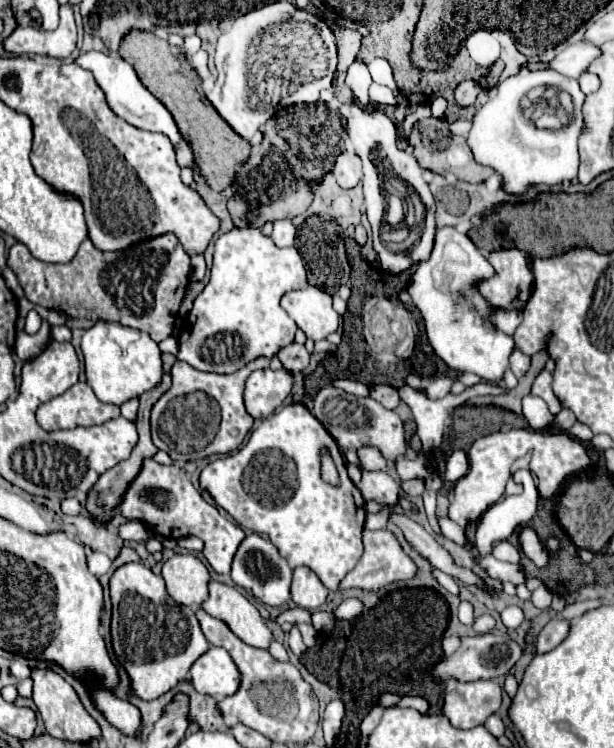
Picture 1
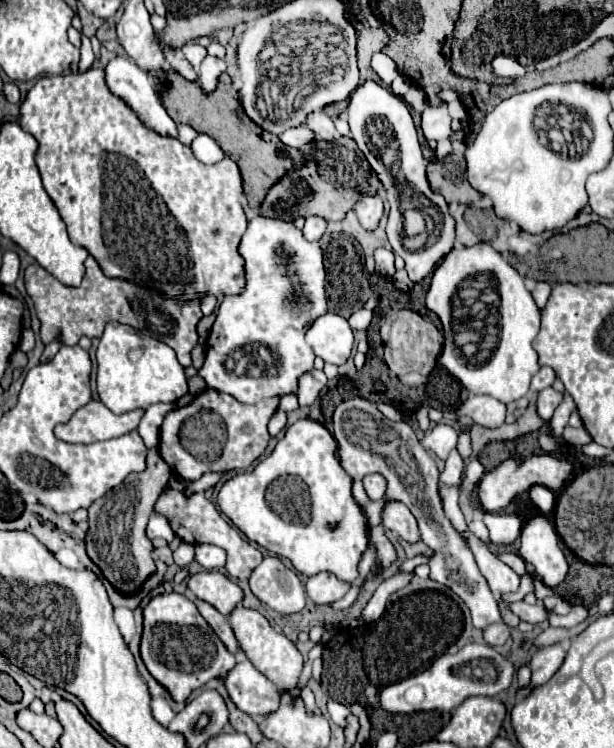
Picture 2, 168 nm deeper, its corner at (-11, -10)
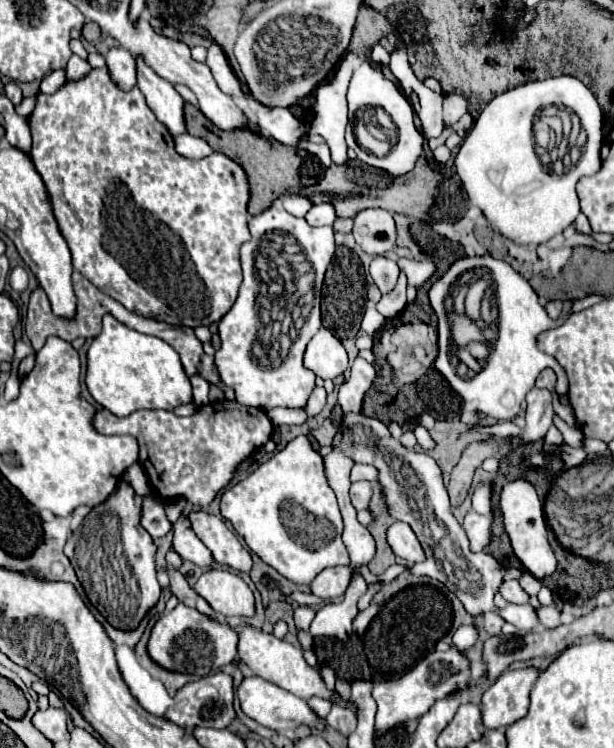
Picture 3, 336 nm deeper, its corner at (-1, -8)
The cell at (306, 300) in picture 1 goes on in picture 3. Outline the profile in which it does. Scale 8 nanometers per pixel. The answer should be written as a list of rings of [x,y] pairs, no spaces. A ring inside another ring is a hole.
[[[319,328],[319,332],[309,340],[305,348],[303,362],[323,380],[333,380],[347,370],[347,352],[341,340],[329,328]]]

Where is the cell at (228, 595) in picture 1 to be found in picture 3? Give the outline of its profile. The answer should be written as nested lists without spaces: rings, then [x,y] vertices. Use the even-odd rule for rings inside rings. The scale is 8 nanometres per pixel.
[[[251,626],[237,628],[237,634],[239,634],[239,644],[237,644],[239,658],[253,670],[253,674],[261,676],[263,680],[267,680],[271,684],[277,684],[283,690],[289,690],[291,694],[295,694],[303,700],[307,700],[309,696],[321,696],[321,698],[327,698],[327,700],[333,698],[331,692],[325,688],[323,678],[317,672],[317,668],[311,668],[305,662],[303,652],[299,648],[291,646],[285,640],[275,638],[273,634],[265,634],[263,630],[257,630],[257,628],[251,628]]]

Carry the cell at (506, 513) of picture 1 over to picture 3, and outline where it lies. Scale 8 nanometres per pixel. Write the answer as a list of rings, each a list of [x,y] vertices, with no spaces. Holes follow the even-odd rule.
[[[491,482],[481,484],[473,494],[473,510],[479,514],[491,514]]]

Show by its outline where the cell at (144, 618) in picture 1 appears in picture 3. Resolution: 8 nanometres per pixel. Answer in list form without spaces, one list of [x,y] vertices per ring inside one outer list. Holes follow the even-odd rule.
[[[177,604],[173,610],[163,612],[151,628],[147,642],[149,658],[169,672],[207,676],[237,658],[237,632],[231,626],[215,622],[195,608]]]

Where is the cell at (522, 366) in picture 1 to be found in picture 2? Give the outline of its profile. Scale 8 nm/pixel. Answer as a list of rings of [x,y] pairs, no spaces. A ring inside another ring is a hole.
[[[543,366],[543,368],[535,374],[535,378],[531,380],[531,390],[533,390],[533,392],[539,392],[539,390],[551,386],[551,384],[555,382],[555,378],[557,378],[555,370],[549,368],[549,366]]]

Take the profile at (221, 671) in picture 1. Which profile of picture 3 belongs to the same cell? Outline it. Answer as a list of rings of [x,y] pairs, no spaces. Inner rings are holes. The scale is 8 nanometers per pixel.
[[[245,676],[243,682],[237,686],[237,696],[239,696],[239,704],[241,710],[253,718],[255,722],[271,728],[271,730],[295,730],[299,724],[309,724],[311,728],[321,728],[321,720],[311,712],[311,708],[307,706],[305,700],[301,700],[299,696],[259,678],[259,676]]]

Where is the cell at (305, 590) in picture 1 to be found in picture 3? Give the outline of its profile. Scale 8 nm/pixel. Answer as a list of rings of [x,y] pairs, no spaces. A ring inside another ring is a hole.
[[[335,566],[335,568],[325,568],[321,570],[313,582],[309,584],[311,594],[319,598],[337,598],[345,594],[345,588],[349,584],[351,570],[347,566]]]

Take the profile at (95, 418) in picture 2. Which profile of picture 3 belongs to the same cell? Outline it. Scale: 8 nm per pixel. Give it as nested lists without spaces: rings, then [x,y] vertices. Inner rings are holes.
[[[235,400],[199,406],[195,414],[181,418],[169,410],[137,410],[129,416],[113,416],[97,410],[91,418],[99,434],[131,434],[139,442],[139,462],[147,472],[149,484],[163,500],[187,498],[191,506],[207,506],[225,488],[237,466],[261,448],[273,432],[273,424],[259,408],[239,406]]]

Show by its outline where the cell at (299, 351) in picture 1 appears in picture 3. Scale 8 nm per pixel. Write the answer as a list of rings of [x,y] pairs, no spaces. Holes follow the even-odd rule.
[[[315,386],[313,392],[309,394],[309,404],[305,404],[305,412],[309,416],[315,416],[321,412],[321,408],[325,406],[325,388],[323,386]]]

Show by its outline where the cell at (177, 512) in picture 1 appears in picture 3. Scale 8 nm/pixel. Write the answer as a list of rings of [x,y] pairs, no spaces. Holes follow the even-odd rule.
[[[189,510],[187,514],[197,538],[211,550],[215,562],[235,572],[251,570],[251,554],[225,522],[205,510]]]

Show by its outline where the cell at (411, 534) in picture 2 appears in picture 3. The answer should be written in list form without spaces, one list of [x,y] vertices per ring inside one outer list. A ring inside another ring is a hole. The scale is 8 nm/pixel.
[[[393,522],[387,528],[387,542],[389,542],[391,550],[395,552],[395,556],[403,558],[407,564],[425,560],[423,548],[407,522]]]

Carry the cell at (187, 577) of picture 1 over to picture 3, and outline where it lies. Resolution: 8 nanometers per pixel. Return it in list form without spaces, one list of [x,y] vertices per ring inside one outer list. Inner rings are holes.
[[[207,570],[195,582],[195,592],[223,616],[253,616],[253,592],[239,574],[229,570]]]

